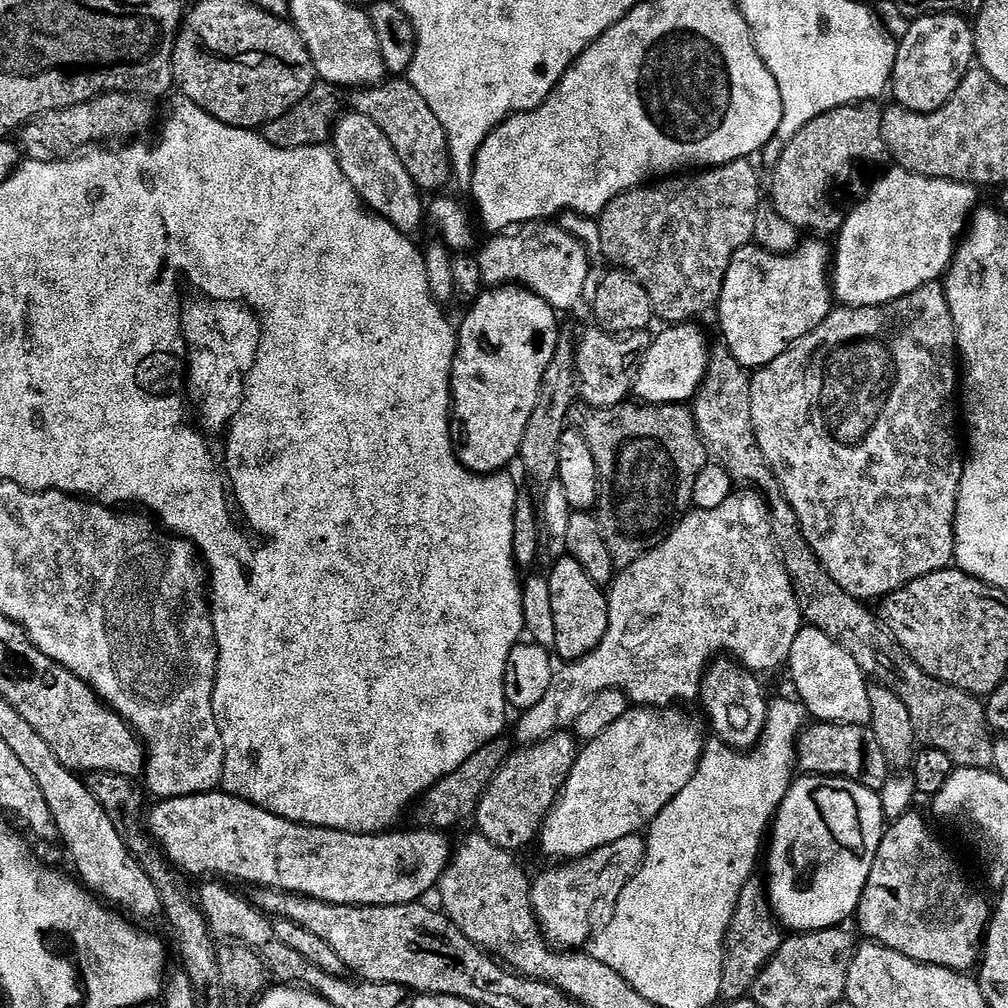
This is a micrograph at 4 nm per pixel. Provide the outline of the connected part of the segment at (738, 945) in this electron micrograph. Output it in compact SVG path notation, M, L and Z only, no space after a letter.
M756 878L749 880L748 885L742 890L736 913L728 927L728 939L724 942L724 969L720 991L725 1001L743 1000L751 993L758 974L768 965L772 955L784 945L786 939L772 910L769 893L765 885L760 885L758 880Z

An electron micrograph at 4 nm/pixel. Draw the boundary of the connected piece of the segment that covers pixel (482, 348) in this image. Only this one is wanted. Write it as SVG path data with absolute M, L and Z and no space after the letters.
M492 286L475 297L472 309L464 316L464 321L458 324L458 335L456 337L456 357L452 367L452 422L454 431L452 443L456 450L456 456L460 460L463 468L468 468L477 476L487 476L489 474L500 474L505 471L508 463L515 461L520 455L523 435L526 434L527 423L534 408L540 403L540 397L545 391L544 375L548 372L548 367L552 364L552 359L556 356L556 347L560 344L560 324L558 313L555 308L550 307L538 294L534 294L528 288L519 286Z

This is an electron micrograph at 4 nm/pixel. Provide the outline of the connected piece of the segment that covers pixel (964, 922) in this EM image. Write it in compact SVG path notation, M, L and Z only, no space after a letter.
M907 812L885 827L874 866L870 870L870 878L860 899L860 928L868 935L865 937L871 938L875 943L893 948L920 964L933 964L952 972L968 974L977 967L982 956L982 941L990 923L990 900L988 904L987 898L968 881L959 862L944 849L943 842L932 833L931 826L918 812Z

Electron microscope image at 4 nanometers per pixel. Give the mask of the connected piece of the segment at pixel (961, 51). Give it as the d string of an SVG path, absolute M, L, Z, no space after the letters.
M938 12L934 16L913 19L908 31L899 37L896 61L892 71L891 95L896 95L895 103L912 112L933 112L943 106L958 90L962 78L972 71L976 60L976 34L971 23L963 15L955 12Z

